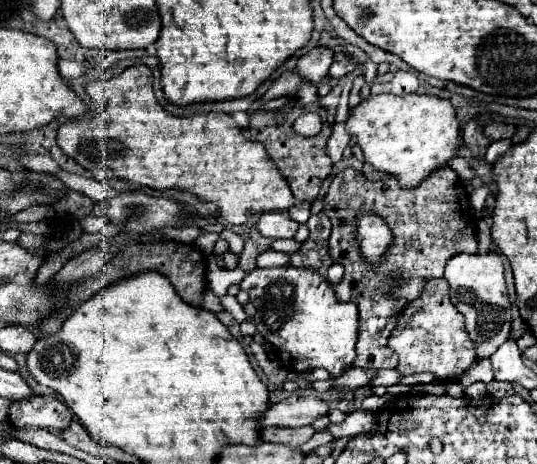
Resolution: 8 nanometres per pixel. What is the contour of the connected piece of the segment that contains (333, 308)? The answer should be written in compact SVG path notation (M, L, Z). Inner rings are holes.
M280 266L254 268L240 282L258 308L252 322L276 350L286 370L308 372L324 368L332 378L342 376L356 358L358 308L350 302L338 302L332 284L316 270Z

